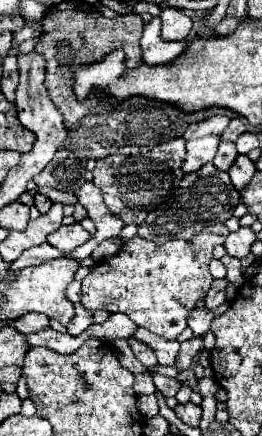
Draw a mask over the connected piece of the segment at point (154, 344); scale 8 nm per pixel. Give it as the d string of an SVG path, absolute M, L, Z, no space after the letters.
M137 329L135 333L135 339L151 345L151 349L155 351L157 359L159 359L159 365L171 365L175 367L177 365L177 355L179 355L179 341L175 339L165 339L165 337L159 337L147 329Z

